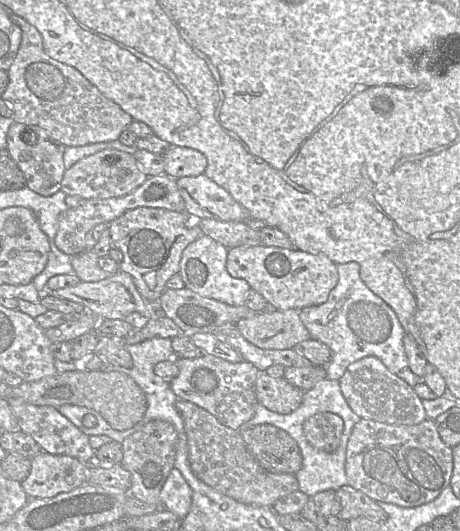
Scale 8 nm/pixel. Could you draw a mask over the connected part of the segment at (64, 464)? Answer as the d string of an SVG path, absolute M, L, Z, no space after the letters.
M41 451L31 459L30 473L21 485L29 499L52 498L87 483L88 469L76 458Z

